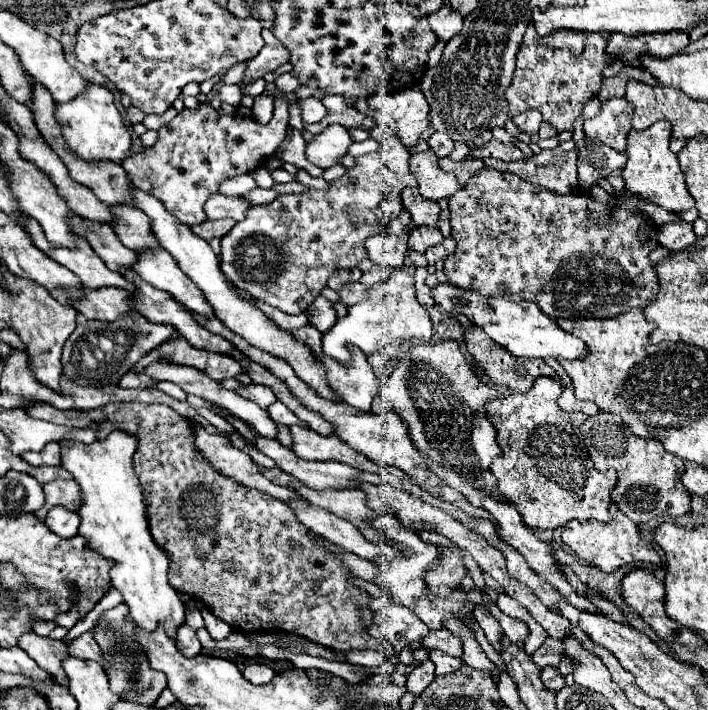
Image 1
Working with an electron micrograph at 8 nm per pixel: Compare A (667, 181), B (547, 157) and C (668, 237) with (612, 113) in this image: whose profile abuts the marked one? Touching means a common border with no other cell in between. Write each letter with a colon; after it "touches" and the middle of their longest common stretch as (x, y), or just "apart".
A: touches (626, 139)
B: apart
C: apart

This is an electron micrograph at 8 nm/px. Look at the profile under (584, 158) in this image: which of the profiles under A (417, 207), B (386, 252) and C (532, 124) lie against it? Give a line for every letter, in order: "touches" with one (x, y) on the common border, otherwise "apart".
A: apart
B: apart
C: apart

